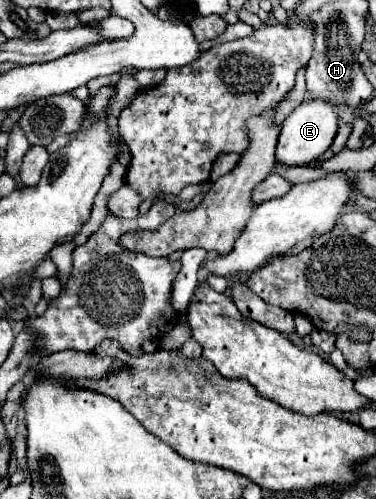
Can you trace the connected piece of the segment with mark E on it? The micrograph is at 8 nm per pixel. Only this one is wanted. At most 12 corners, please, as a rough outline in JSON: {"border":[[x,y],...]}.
{"border":[[325,99],[303,101],[281,125],[277,159],[317,161],[339,127]]}

